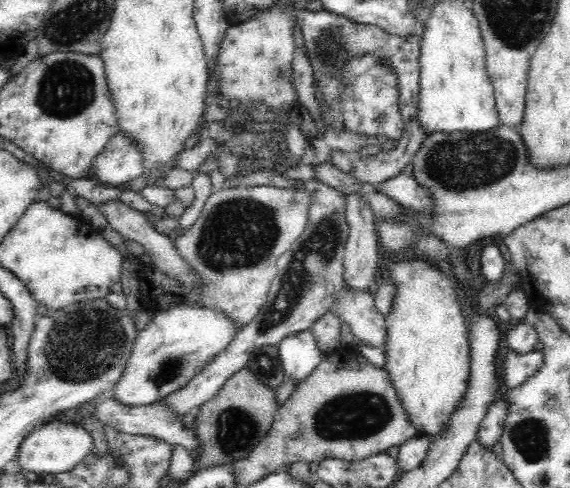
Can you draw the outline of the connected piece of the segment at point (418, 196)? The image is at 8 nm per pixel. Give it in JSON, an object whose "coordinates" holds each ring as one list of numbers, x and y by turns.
{"coordinates":[[403,172,376,186,381,194,385,194,409,211,425,213,432,209,430,194,414,179,414,176]]}

